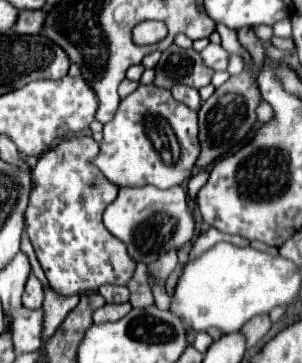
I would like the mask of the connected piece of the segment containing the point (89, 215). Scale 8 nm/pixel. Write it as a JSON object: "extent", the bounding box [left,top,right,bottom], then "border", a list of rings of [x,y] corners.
{"extent":[26,135,136,295],"border":[[[80,135],[46,151],[32,169],[32,191],[26,209],[28,237],[50,287],[64,295],[84,293],[106,283],[126,285],[136,269],[126,245],[112,237],[102,223],[104,207],[118,195],[118,187],[92,165],[98,153],[100,145],[90,135]]]}

